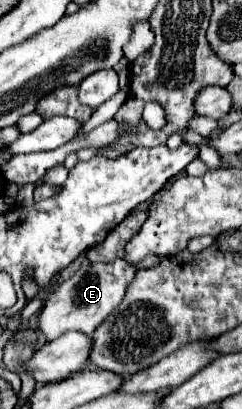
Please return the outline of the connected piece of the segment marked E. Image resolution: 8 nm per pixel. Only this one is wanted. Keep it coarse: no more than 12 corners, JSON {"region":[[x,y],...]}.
{"region":[[83,263],[39,313],[47,341],[93,333],[137,267]]}

